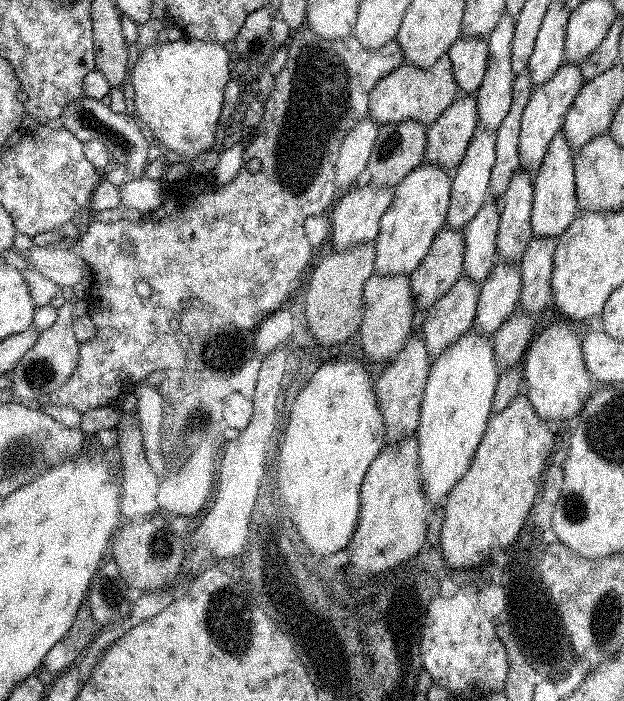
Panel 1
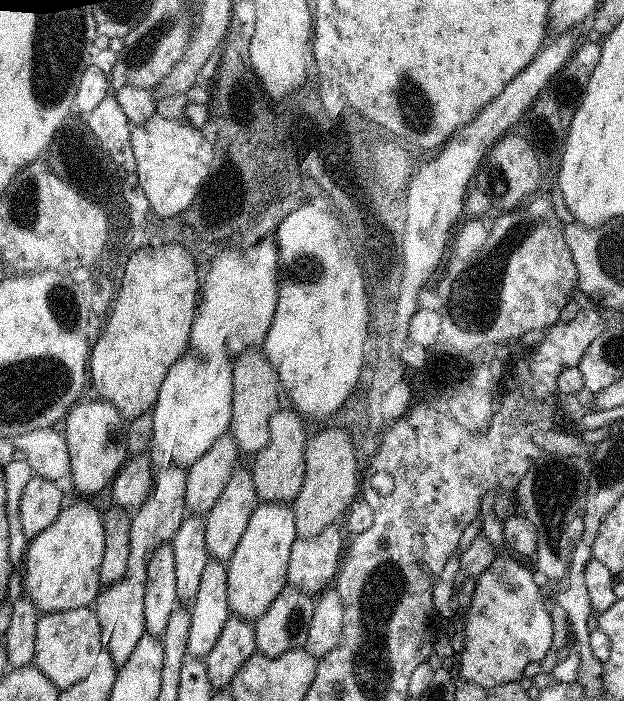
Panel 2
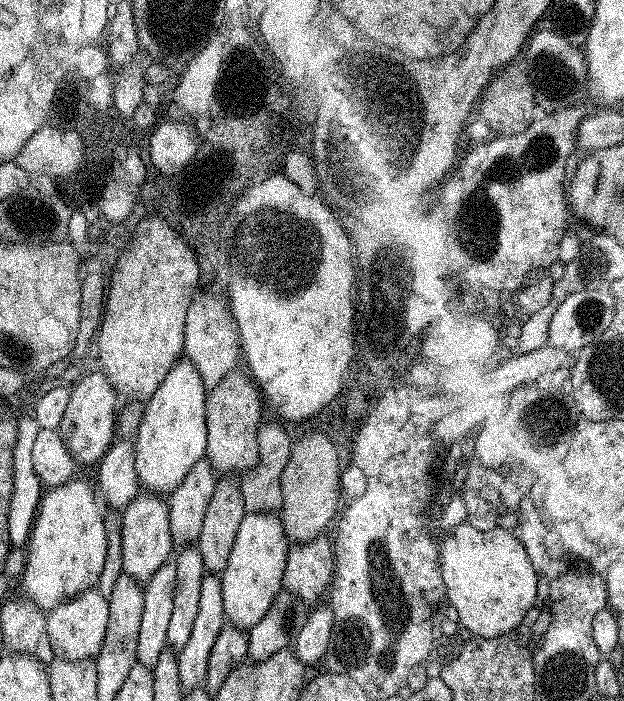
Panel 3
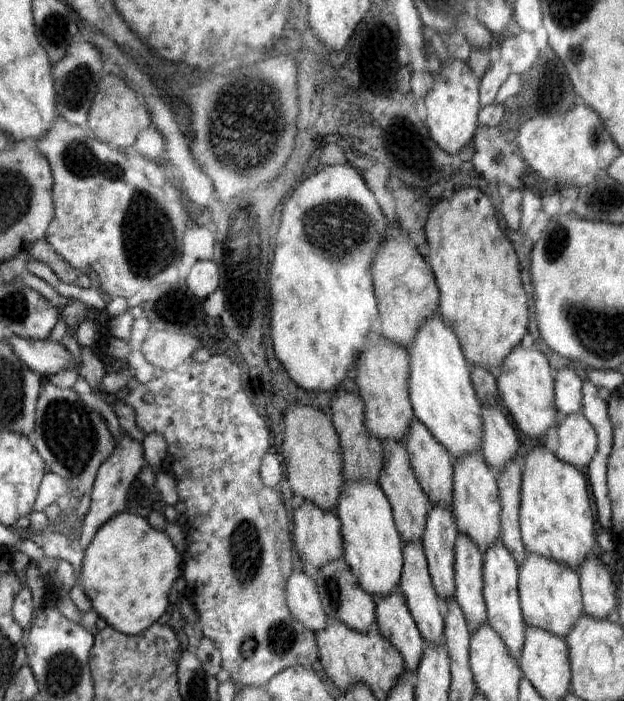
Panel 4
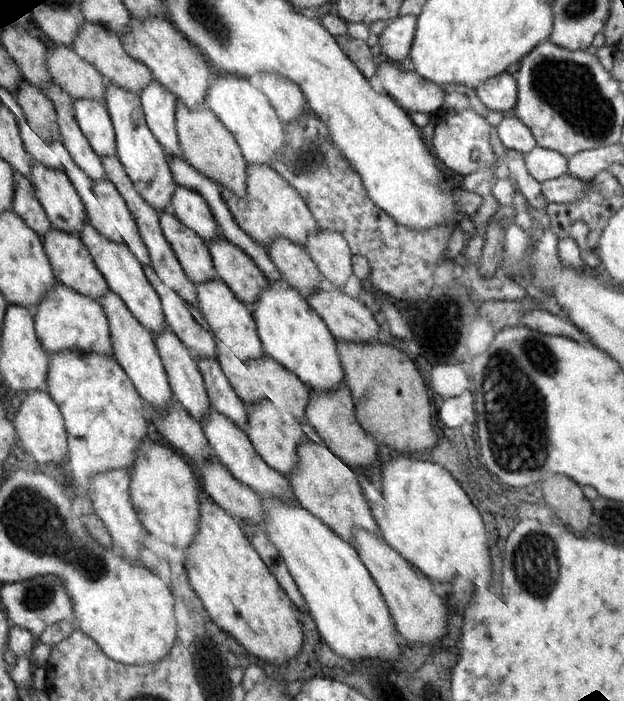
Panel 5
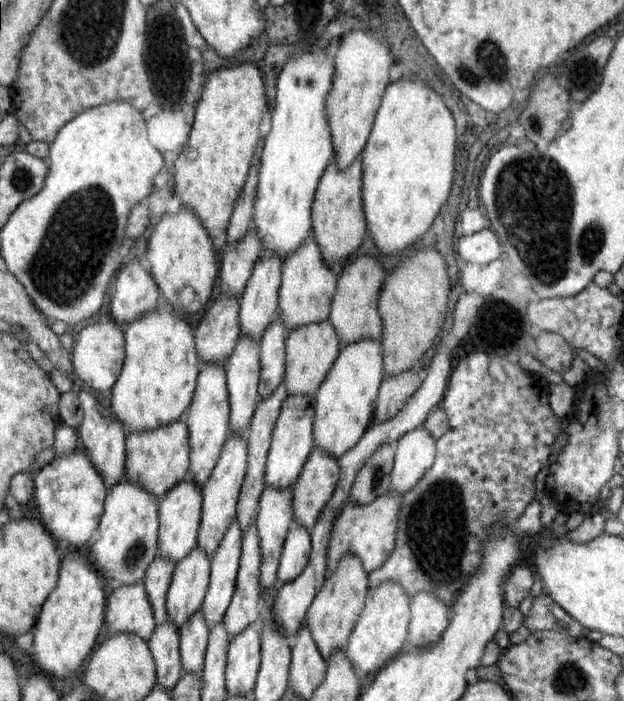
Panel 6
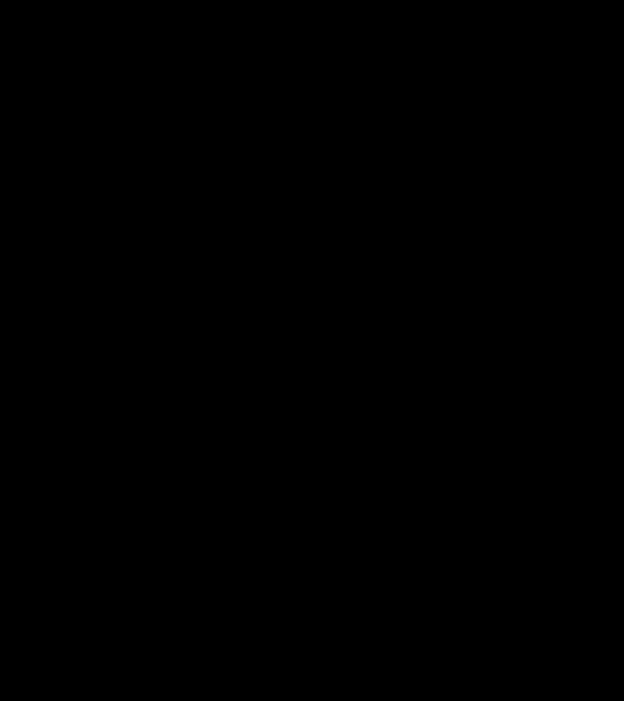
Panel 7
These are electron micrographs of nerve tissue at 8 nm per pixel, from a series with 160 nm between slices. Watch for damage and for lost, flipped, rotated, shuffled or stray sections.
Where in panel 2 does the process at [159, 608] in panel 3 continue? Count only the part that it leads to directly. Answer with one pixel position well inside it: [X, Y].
[161, 590]

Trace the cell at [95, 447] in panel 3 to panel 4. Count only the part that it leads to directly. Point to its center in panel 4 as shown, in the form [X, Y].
[525, 384]

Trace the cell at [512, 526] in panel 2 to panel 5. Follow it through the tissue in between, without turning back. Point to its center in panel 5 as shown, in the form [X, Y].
[544, 164]

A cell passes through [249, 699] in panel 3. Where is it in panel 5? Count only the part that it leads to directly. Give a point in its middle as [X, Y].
[272, 207]

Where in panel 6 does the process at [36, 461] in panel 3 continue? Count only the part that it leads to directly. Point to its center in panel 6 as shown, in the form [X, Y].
[98, 353]

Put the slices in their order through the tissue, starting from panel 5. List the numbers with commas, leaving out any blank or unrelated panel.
5, 6, 1, 2, 4, 3

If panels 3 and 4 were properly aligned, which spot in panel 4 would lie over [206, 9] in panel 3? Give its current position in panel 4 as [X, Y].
[422, 2]

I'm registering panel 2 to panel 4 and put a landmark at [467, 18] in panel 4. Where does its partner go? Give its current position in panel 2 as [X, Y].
[150, 96]

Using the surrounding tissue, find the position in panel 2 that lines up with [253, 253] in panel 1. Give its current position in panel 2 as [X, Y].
[427, 482]

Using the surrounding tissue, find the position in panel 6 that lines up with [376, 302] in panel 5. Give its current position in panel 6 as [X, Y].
[439, 371]

